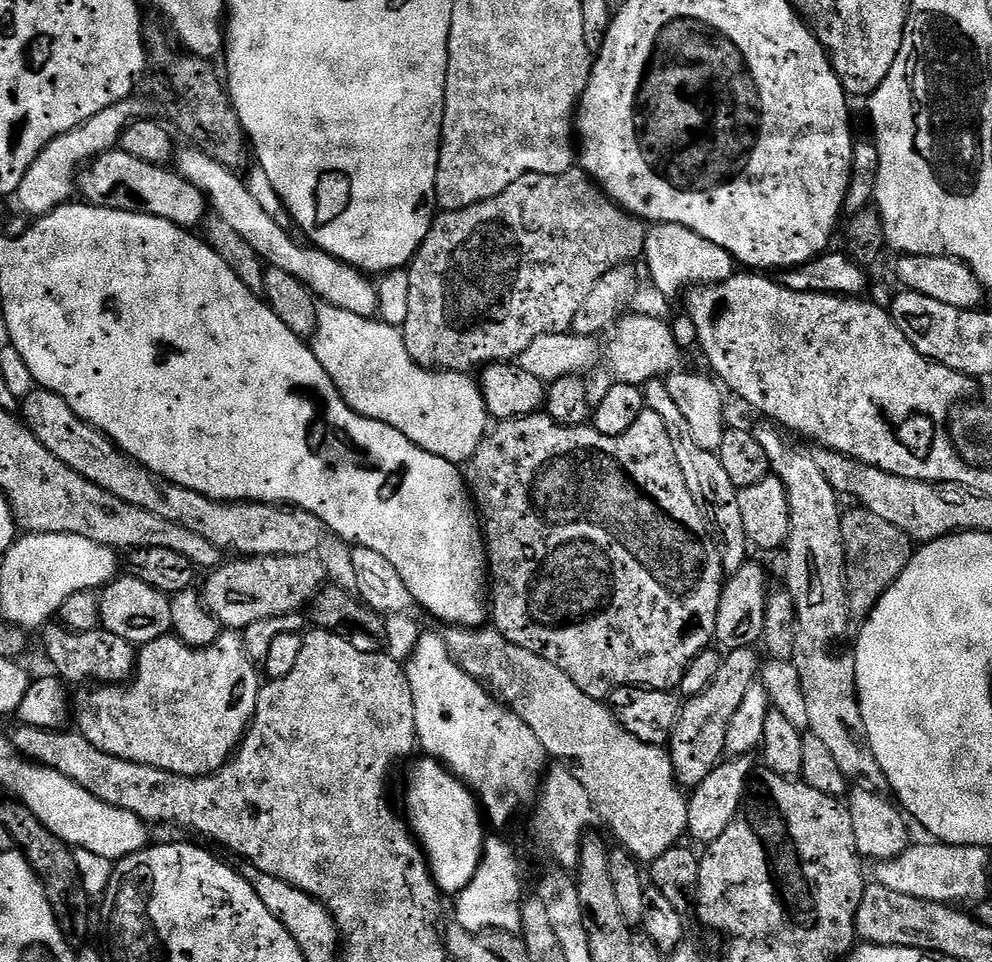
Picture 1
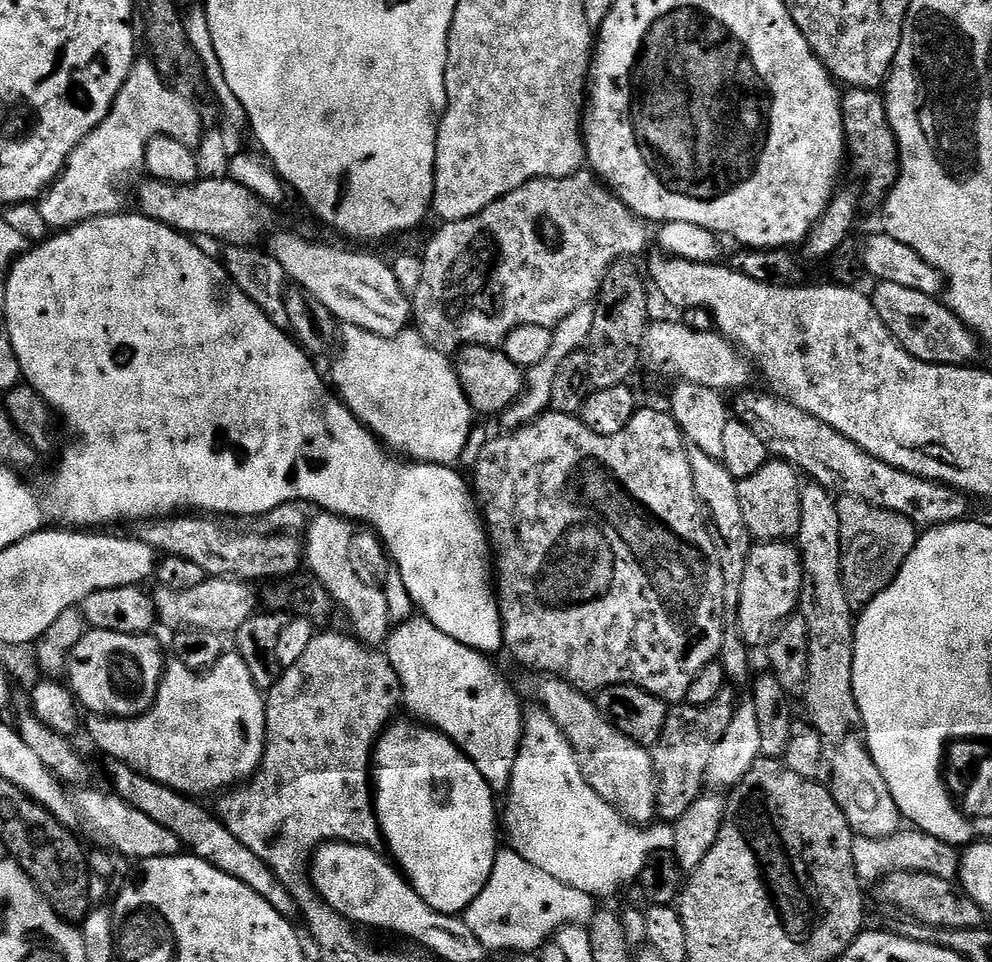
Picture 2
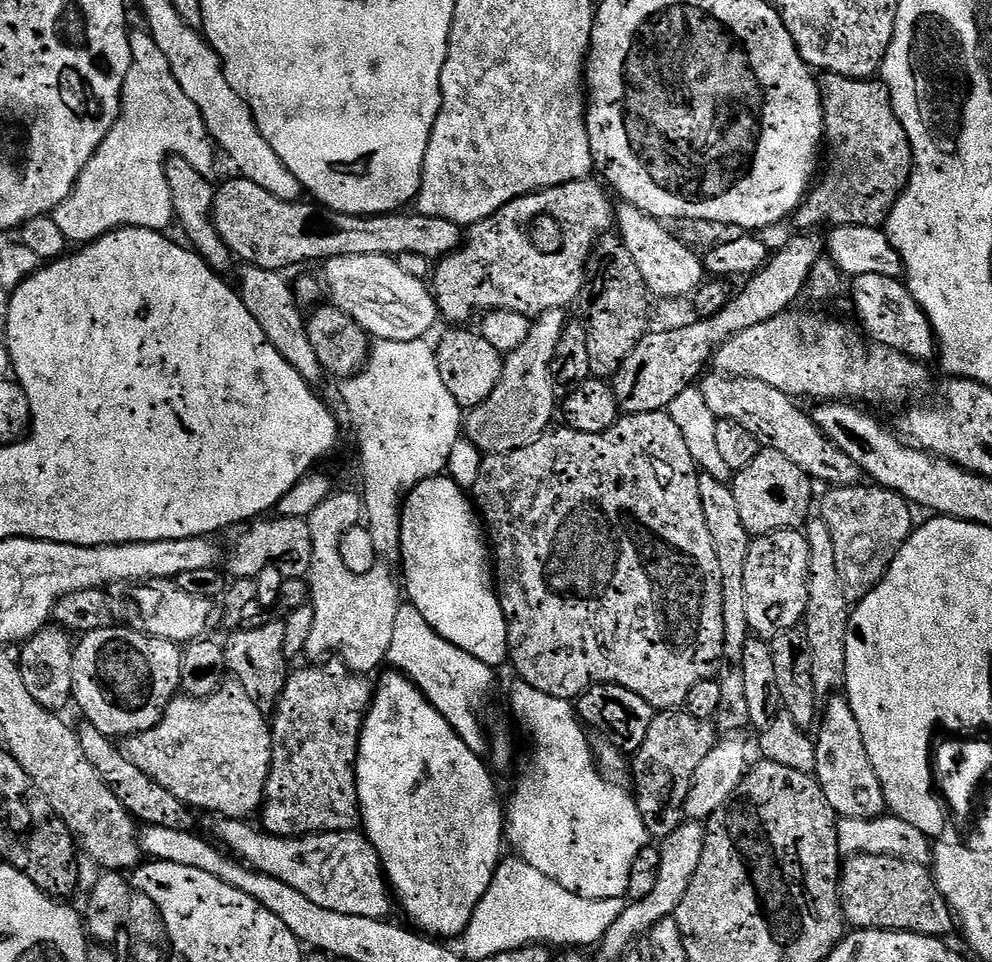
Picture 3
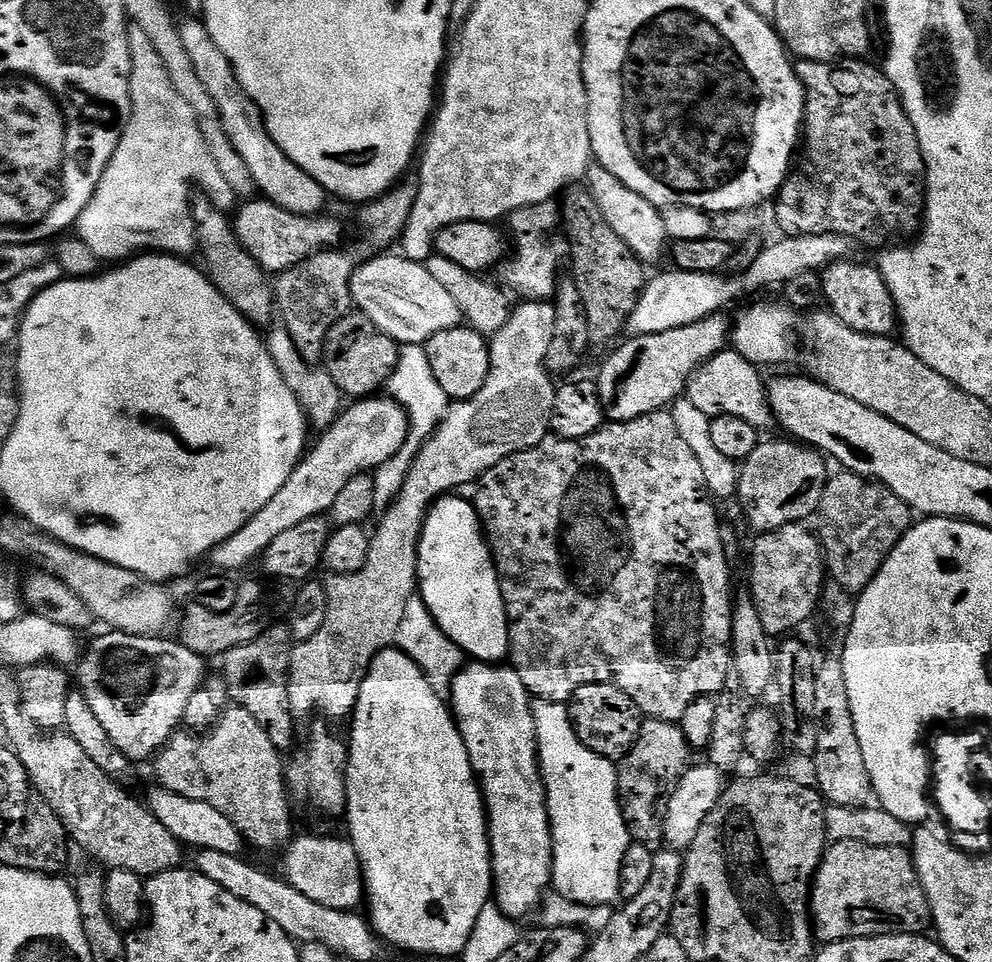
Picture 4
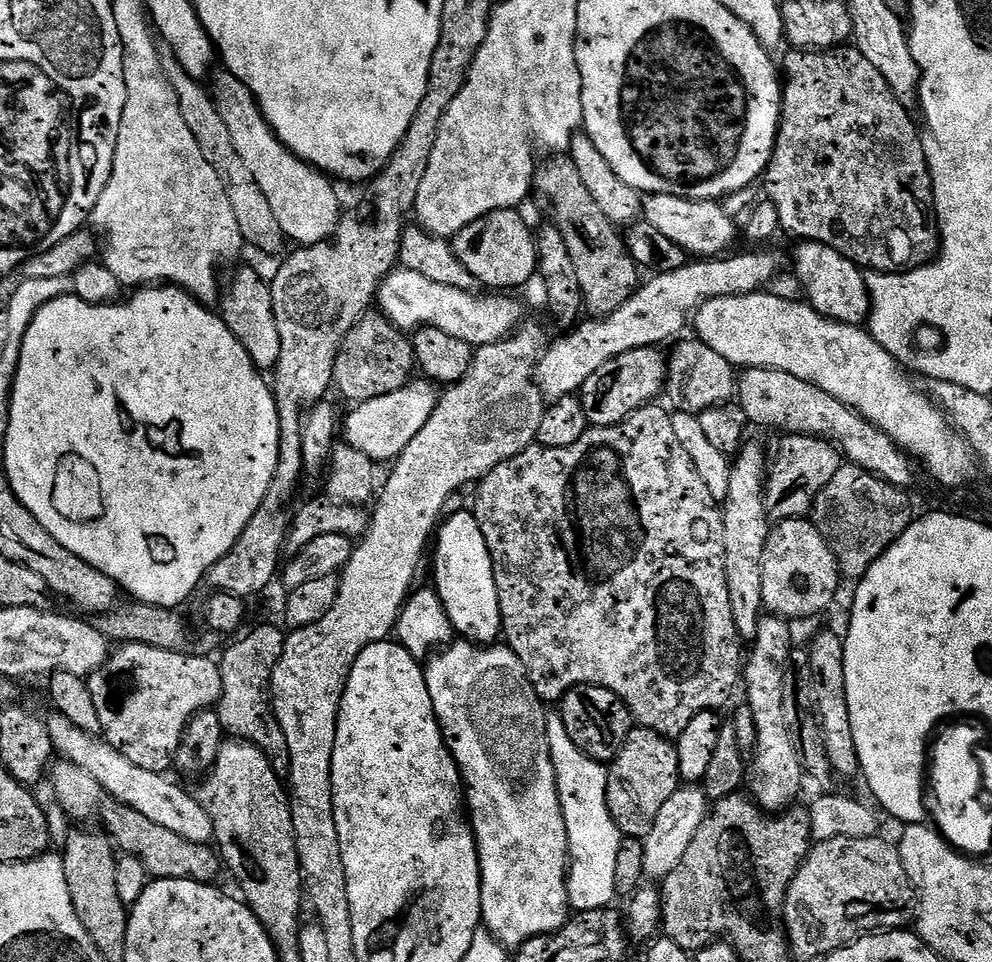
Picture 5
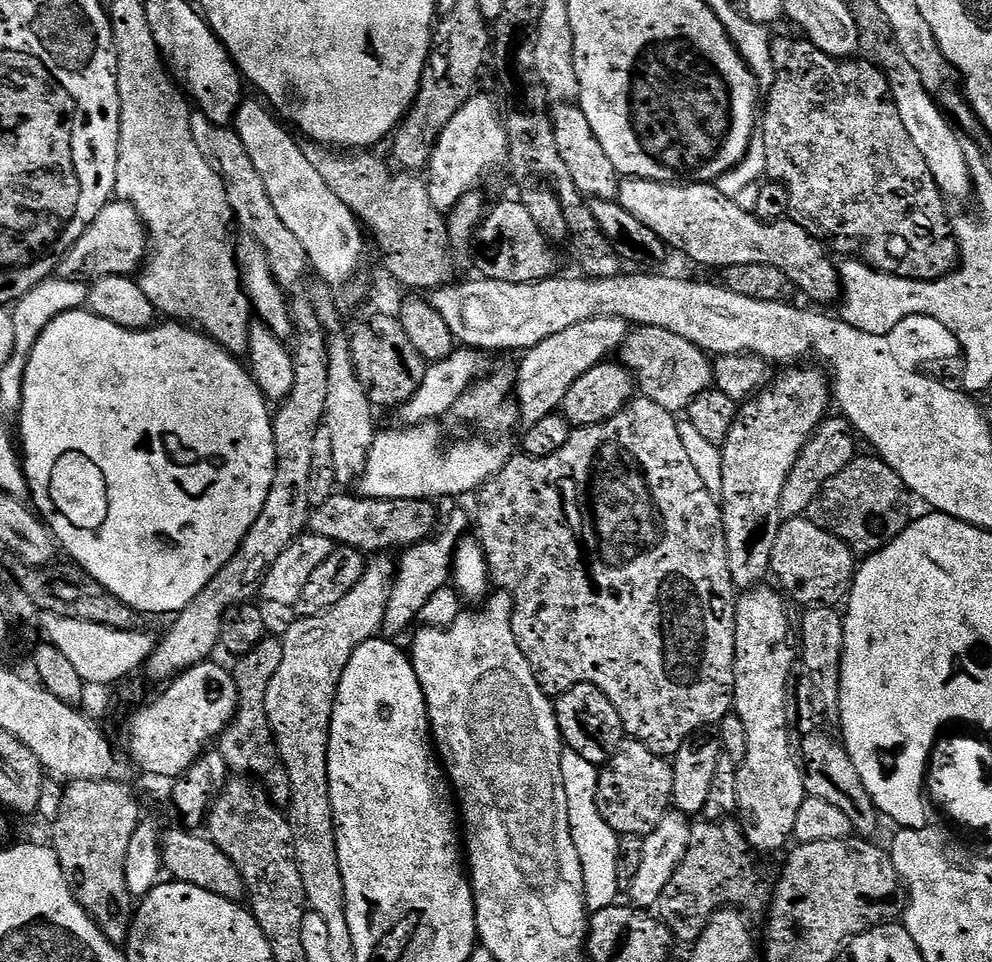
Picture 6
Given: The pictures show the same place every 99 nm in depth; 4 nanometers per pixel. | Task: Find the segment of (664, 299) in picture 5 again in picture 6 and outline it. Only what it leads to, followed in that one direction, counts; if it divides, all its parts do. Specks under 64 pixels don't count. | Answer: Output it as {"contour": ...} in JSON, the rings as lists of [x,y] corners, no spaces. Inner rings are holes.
{"contour":[[[594,318],[586,322],[578,322],[578,326],[569,326],[558,334],[550,334],[546,342],[538,342],[538,346],[527,349],[519,357],[520,369],[514,372],[514,396],[518,401],[519,419],[525,425],[538,422],[538,418],[546,418],[563,405],[566,390],[586,374],[586,370],[594,370],[594,366],[605,363],[608,356],[630,331],[627,320],[618,318]]]}

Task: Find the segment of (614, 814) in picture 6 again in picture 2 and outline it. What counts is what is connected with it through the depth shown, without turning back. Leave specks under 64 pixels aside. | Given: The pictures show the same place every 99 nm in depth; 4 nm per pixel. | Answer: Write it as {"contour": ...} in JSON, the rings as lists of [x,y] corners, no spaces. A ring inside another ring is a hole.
{"contour":[[[726,686],[714,702],[681,702],[669,707],[662,738],[658,738],[655,748],[651,749],[656,771],[656,815],[661,821],[675,822],[682,818],[682,814],[686,814],[686,810],[690,810],[705,791],[710,754],[714,754],[714,746],[722,742],[722,734],[726,734],[730,718],[734,718],[736,713],[738,697],[731,691],[735,692]]]}

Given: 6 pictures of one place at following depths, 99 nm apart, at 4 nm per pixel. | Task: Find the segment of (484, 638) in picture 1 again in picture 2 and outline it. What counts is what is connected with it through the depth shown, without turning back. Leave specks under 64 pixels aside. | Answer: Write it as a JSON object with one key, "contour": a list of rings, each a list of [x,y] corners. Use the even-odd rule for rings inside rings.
{"contour":[[[544,678],[537,686],[540,695],[539,703],[558,722],[558,726],[566,734],[574,754],[578,758],[578,766],[594,786],[594,790],[614,810],[618,810],[637,826],[648,826],[657,819],[656,815],[656,771],[651,751],[635,744],[626,734],[619,732],[596,708],[595,699],[589,698],[564,680]]]}

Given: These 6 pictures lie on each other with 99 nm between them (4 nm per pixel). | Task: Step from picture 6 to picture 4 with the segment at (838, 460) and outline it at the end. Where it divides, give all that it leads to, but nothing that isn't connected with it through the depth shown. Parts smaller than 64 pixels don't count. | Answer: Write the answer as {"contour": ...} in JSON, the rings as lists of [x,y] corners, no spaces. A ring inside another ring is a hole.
{"contour":[[[792,438],[783,439],[761,439],[754,454],[750,454],[740,468],[738,501],[756,534],[773,532],[787,524],[808,522],[811,516],[813,519],[820,511],[822,494],[830,479],[829,461],[817,449]]]}

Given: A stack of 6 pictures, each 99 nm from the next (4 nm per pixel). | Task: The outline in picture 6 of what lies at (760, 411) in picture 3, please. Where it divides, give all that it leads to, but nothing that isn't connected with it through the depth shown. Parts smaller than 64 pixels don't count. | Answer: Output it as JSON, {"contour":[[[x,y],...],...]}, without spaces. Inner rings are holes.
{"contour":[[[633,327],[619,345],[618,360],[635,374],[634,380],[643,399],[658,402],[662,410],[673,414],[683,413],[698,394],[707,392],[714,384],[709,353],[694,346],[694,342],[686,342],[686,338],[678,338],[678,334],[670,334],[670,330]]]}

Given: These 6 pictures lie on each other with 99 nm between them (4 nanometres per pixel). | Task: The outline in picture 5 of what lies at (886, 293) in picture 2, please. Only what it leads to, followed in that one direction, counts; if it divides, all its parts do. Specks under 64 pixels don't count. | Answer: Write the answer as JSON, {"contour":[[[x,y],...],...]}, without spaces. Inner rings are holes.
{"contour":[[[806,240],[797,245],[792,260],[796,263],[794,271],[802,282],[807,303],[828,320],[837,320],[840,324],[863,325],[872,312],[872,299],[860,265],[838,254],[838,250],[813,240]]]}

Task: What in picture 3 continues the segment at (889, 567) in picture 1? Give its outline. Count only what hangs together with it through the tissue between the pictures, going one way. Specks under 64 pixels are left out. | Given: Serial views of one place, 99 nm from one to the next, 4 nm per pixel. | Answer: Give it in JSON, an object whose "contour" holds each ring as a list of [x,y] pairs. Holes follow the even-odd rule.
{"contour":[[[872,482],[841,484],[827,489],[824,496],[822,518],[830,526],[830,535],[834,537],[834,555],[838,557],[838,574],[842,578],[844,593],[849,605],[855,606],[880,585],[888,568],[894,562],[898,550],[907,542],[914,531],[912,524],[913,505],[903,496],[889,488],[882,488]]]}

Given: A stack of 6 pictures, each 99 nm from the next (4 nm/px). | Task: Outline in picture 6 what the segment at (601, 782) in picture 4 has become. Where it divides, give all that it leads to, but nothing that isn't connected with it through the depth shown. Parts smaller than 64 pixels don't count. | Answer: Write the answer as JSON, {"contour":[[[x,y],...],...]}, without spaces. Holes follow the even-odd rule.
{"contour":[[[564,751],[562,754],[562,782],[566,786],[566,802],[570,814],[570,834],[574,834],[574,850],[578,850],[578,858],[582,862],[582,878],[584,879],[584,903],[589,913],[609,908],[617,903],[616,895],[622,892],[618,882],[618,833],[606,826],[606,818],[598,814],[596,787],[600,777],[600,768],[586,762],[582,754]]]}

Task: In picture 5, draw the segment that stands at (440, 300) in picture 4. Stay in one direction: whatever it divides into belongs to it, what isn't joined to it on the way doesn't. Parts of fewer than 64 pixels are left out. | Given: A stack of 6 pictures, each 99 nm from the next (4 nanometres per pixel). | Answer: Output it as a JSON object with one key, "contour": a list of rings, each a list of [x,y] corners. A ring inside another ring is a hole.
{"contour":[[[400,266],[389,272],[380,283],[378,308],[401,330],[417,330],[423,326],[437,327],[443,333],[473,346],[505,340],[525,319],[523,306],[512,294],[479,296],[478,293],[476,290],[467,292],[454,286],[430,282],[430,278],[422,278],[422,274]]]}

